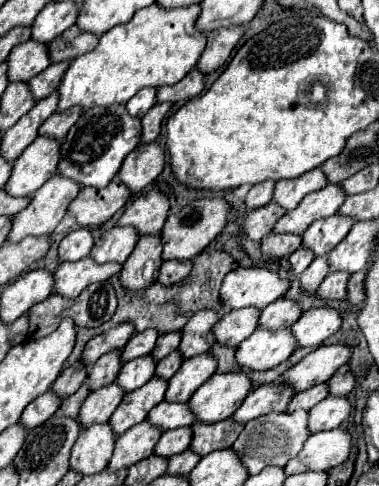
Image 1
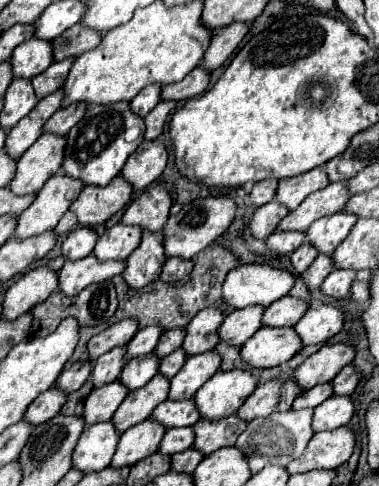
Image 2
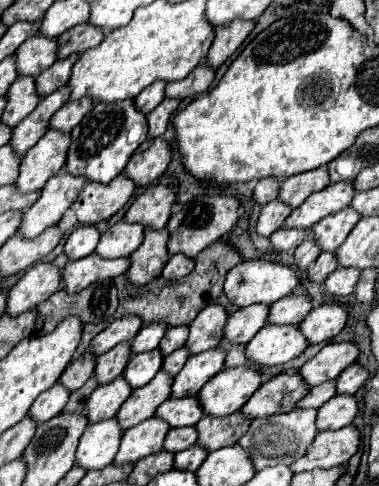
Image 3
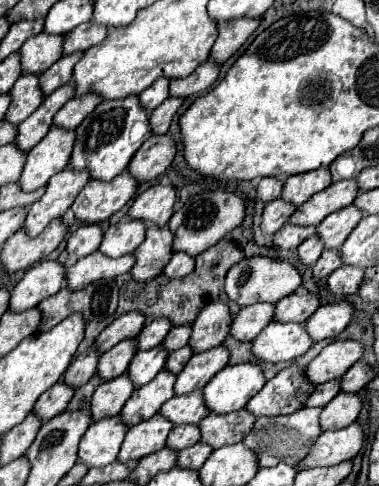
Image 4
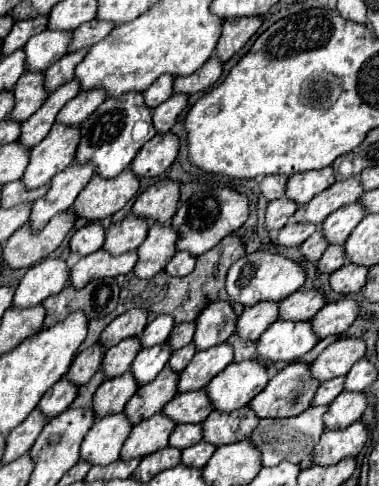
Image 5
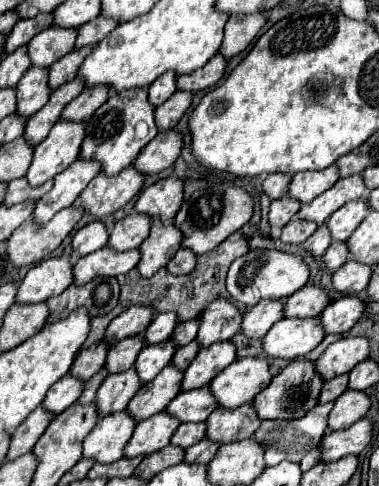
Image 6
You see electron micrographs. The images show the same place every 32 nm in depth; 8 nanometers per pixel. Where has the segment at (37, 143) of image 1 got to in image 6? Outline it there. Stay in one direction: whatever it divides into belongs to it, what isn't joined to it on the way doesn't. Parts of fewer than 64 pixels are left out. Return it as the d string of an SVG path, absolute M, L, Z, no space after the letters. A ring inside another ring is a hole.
M56 122L46 140L34 148L32 164L26 172L30 186L40 186L52 180L60 170L68 168L76 158L84 138L84 124L80 122Z

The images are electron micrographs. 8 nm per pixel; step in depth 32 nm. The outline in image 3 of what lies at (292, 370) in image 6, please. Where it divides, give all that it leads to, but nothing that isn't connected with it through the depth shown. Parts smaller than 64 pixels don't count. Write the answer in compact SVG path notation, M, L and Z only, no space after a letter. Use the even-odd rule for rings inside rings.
M280 374L264 382L250 400L240 408L248 418L272 416L278 412L292 412L296 402L304 398L308 386L302 384L298 374Z

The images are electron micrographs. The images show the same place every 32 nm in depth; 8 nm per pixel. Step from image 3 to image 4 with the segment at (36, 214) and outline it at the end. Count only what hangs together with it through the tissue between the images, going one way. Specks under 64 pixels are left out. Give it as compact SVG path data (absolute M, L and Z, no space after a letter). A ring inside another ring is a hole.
M70 168L54 174L46 184L44 196L30 206L22 230L32 238L38 236L52 220L60 218L72 206L88 180L88 172L74 172Z

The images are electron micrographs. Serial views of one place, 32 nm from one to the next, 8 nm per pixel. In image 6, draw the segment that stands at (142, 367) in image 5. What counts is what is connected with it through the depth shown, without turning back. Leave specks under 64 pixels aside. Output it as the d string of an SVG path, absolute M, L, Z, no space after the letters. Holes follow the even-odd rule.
M170 340L142 348L134 364L134 370L142 380L142 384L148 384L172 360L174 352L176 352L176 346Z

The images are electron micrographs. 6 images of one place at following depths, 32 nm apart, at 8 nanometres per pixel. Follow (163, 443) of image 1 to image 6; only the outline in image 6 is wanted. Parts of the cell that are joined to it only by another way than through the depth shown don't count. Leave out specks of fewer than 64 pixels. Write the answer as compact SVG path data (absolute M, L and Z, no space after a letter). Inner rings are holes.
M202 422L200 424L180 424L178 430L174 432L170 444L180 446L180 448L188 448L188 446L204 440L204 432L206 432L206 428Z

